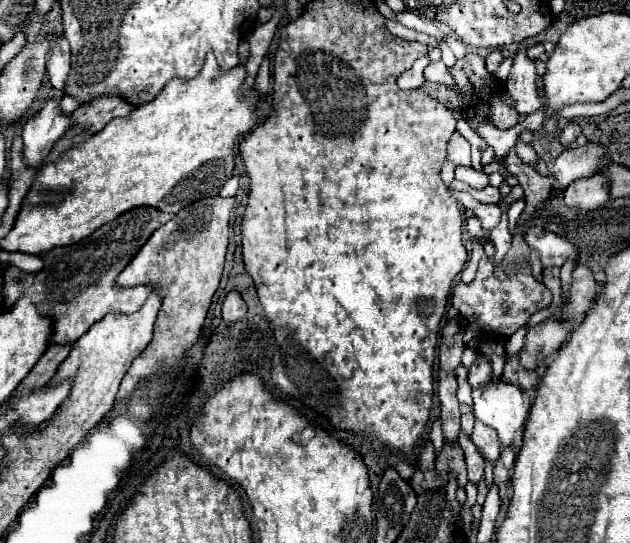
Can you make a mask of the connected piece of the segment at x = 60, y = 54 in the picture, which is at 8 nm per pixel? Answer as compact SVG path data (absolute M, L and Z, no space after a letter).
M64 37L56 41L56 51L52 51L52 61L48 61L50 83L56 91L64 91L70 73L70 45Z

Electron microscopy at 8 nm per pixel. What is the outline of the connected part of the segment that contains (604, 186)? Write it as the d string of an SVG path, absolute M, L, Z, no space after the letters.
M598 173L586 179L578 179L564 189L562 199L570 209L592 211L596 207L604 207L608 203L608 179Z

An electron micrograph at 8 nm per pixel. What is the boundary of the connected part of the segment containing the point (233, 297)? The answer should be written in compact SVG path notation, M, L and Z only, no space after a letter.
M230 291L222 303L222 319L226 321L226 325L232 325L236 321L240 321L246 315L246 305L240 297L238 291Z

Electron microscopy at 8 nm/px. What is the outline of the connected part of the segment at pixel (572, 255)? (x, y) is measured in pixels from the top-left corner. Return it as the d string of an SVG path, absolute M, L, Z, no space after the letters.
M528 227L524 233L524 241L530 249L538 251L542 267L552 267L552 265L560 267L564 259L578 259L576 245L554 235L544 227Z

